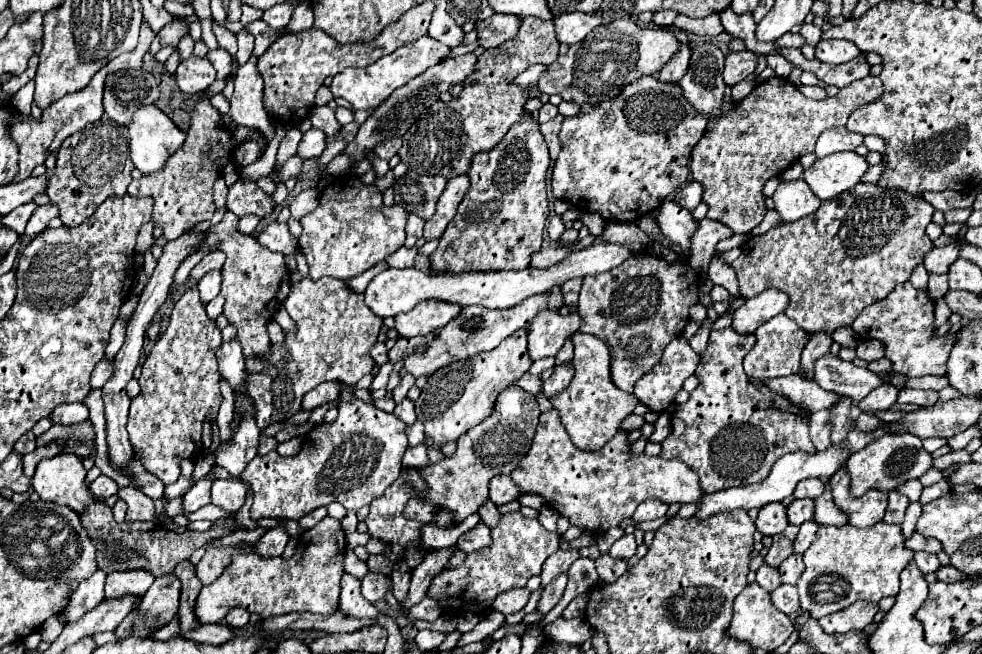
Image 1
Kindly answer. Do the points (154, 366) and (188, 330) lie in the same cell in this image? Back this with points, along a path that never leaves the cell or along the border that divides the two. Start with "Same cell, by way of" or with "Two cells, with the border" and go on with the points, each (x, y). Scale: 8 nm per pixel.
Same cell, by way of (152, 364), (174, 326)

